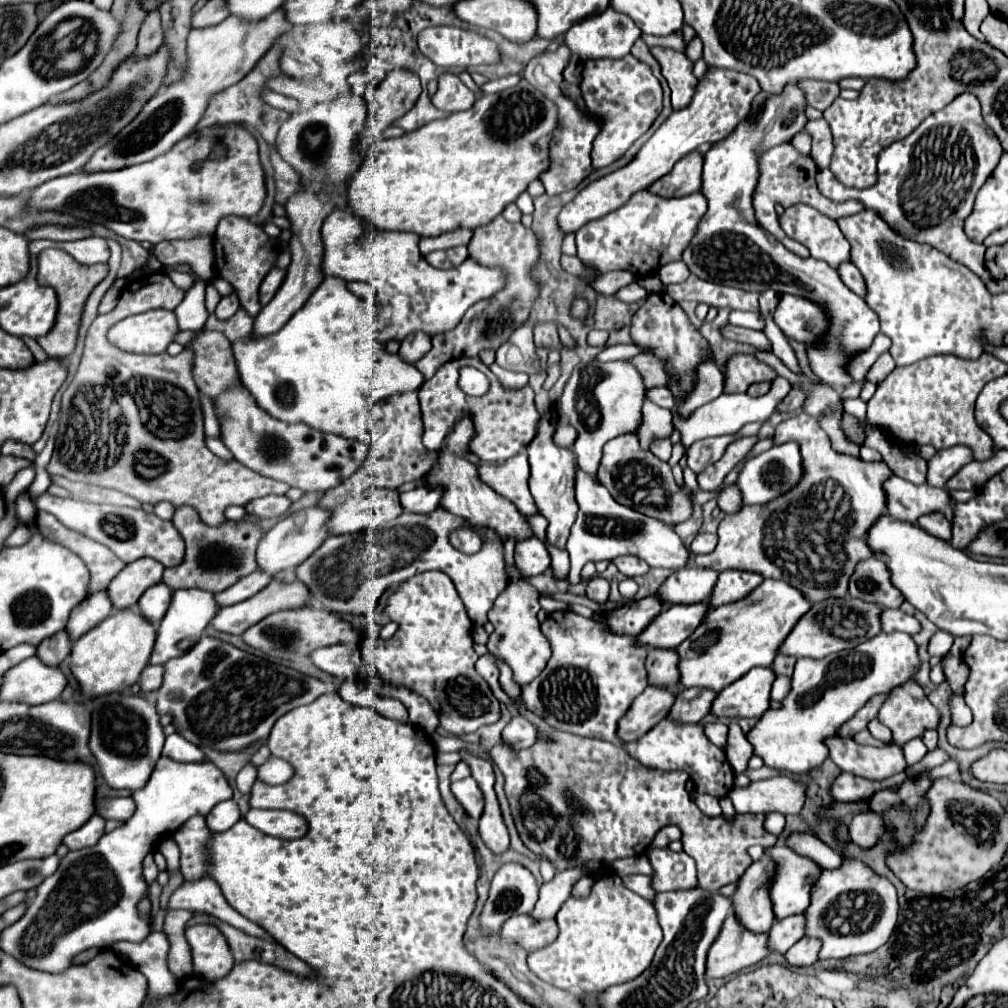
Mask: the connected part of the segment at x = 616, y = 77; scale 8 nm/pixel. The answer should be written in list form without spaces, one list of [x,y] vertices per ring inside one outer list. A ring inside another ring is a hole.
[[[632,55],[620,59],[586,61],[582,69],[582,97],[592,115],[600,117],[602,129],[594,139],[592,167],[608,167],[618,161],[632,143],[642,137],[662,111],[662,87],[652,75],[652,69]]]

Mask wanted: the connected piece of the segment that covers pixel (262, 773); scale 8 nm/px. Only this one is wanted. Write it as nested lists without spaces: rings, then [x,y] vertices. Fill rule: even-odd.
[[[270,757],[264,765],[258,767],[257,778],[264,783],[268,783],[268,785],[282,785],[292,775],[294,775],[294,769],[288,761],[278,759],[278,757]]]

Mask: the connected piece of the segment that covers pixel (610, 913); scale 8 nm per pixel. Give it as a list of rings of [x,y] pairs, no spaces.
[[[618,875],[600,877],[594,883],[594,889],[586,897],[570,897],[558,911],[556,921],[560,927],[558,939],[542,949],[528,953],[528,965],[538,979],[562,991],[580,989],[580,993],[602,993],[612,985],[632,981],[642,971],[646,971],[646,967],[654,957],[654,951],[662,941],[662,929],[658,925],[658,915],[654,905],[644,897],[626,889]]]

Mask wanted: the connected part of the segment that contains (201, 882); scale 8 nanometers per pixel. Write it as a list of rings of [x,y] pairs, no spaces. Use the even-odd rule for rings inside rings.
[[[204,875],[202,879],[196,879],[196,881],[184,881],[174,891],[174,895],[168,901],[168,911],[170,909],[206,911],[206,913],[216,915],[218,919],[234,925],[236,929],[242,929],[248,935],[254,935],[254,937],[262,937],[262,939],[272,941],[272,937],[262,927],[258,927],[252,921],[248,921],[246,917],[238,915],[236,909],[232,909],[226,903],[224,895],[220,893],[218,883],[212,877],[208,877],[208,875]]]

